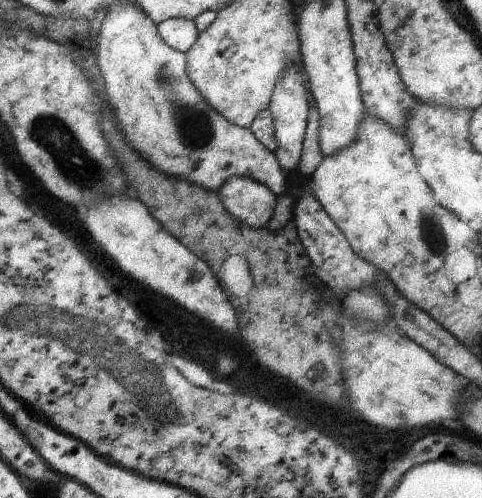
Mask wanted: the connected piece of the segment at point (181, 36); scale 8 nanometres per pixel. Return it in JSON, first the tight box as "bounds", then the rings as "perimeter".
{"bounds":[156,18,198,54],"perimeter":[[[173,18],[156,24],[159,37],[172,50],[186,54],[196,44],[198,29],[192,19]]]}

